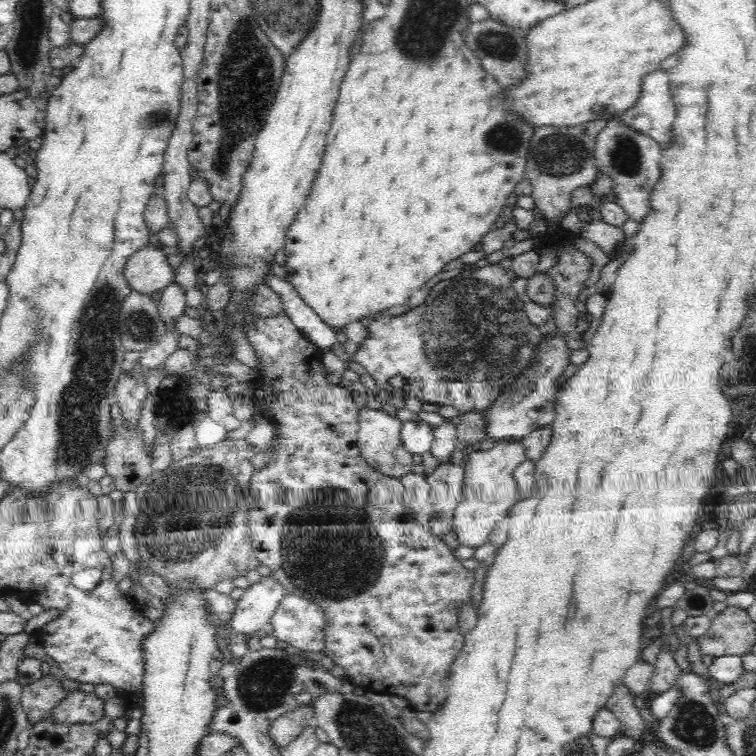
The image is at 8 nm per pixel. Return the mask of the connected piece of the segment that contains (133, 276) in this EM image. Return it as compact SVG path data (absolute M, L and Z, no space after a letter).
M146 244L136 251L125 265L123 276L131 289L149 295L162 291L174 278L163 244Z

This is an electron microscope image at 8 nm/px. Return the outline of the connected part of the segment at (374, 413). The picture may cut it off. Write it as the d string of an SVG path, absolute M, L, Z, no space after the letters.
M362 406L359 412L357 440L360 456L362 459L380 472L383 476L399 479L406 474L412 473L413 454L408 452L401 441L402 421L397 417L386 413L381 408L374 410Z

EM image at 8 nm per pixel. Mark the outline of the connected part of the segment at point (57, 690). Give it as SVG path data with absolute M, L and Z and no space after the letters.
M51 672L42 676L32 685L25 685L22 689L21 707L27 713L30 726L47 720L51 712L70 693L62 682L51 675Z

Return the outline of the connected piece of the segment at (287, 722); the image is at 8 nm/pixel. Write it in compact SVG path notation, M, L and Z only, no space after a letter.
M310 704L300 705L273 720L269 725L269 735L277 749L286 748L288 744L292 744L292 741L297 739L306 727L313 724L314 716L314 707Z

